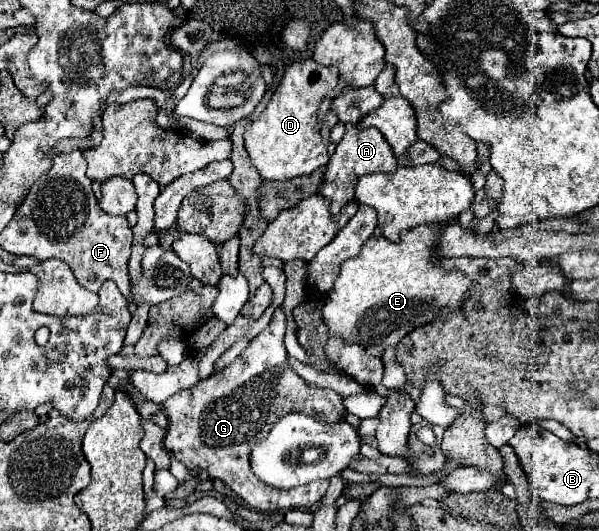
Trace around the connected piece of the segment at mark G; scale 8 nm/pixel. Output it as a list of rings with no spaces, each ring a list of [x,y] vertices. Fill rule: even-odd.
[[[282,307],[276,309],[270,325],[252,339],[242,355],[224,367],[220,375],[200,381],[190,391],[178,391],[162,409],[168,417],[164,447],[182,461],[188,469],[206,469],[212,479],[224,481],[246,507],[258,513],[282,513],[290,509],[306,509],[320,501],[328,489],[328,479],[312,481],[294,489],[274,489],[262,483],[250,469],[248,455],[256,441],[260,441],[272,423],[284,413],[306,413],[310,417],[322,415],[326,421],[338,421],[344,415],[342,397],[332,389],[306,383],[286,363],[284,347],[286,317]]]

